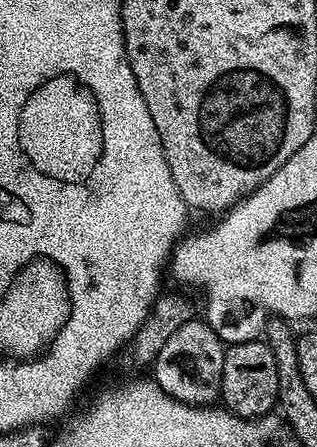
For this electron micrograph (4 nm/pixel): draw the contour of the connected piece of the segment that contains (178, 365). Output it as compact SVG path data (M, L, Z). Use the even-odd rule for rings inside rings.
M181 320L180 326L158 351L154 362L154 380L166 396L180 401L181 405L215 406L220 401L222 383L222 359L226 348L217 330L207 320Z

